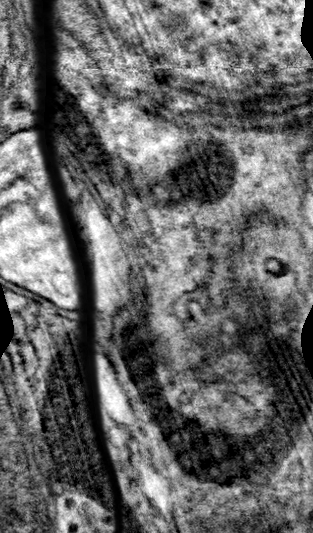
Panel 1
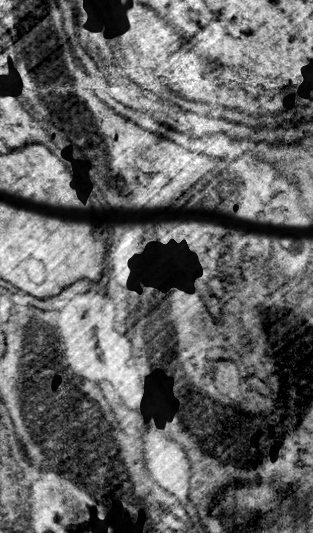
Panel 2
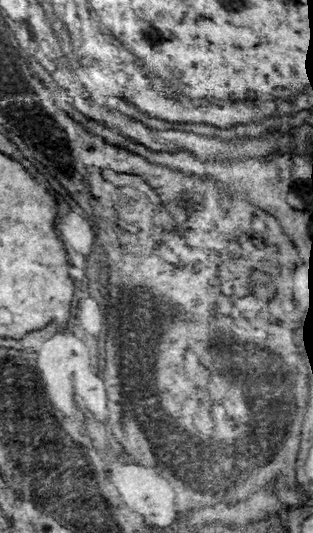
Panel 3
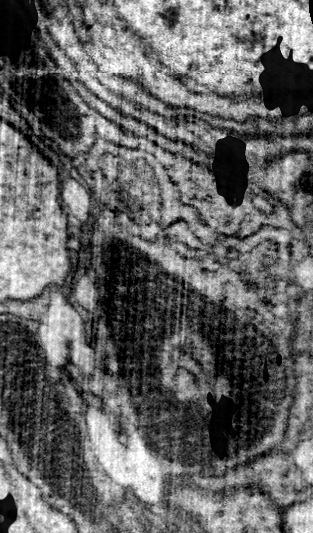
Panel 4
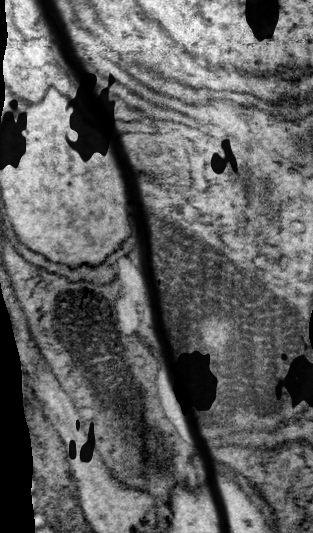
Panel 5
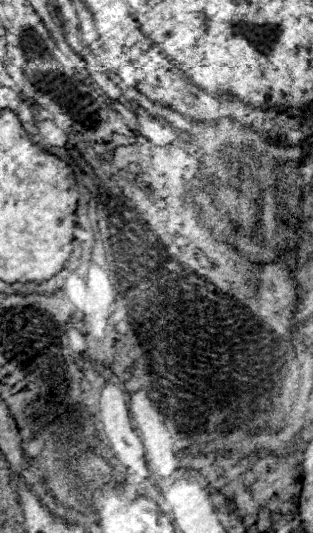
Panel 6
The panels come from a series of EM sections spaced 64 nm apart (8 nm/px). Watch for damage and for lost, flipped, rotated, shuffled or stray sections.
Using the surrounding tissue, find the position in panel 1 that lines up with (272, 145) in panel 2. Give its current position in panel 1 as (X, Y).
(260, 128)

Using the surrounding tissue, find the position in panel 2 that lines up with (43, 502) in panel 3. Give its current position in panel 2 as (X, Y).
(57, 456)

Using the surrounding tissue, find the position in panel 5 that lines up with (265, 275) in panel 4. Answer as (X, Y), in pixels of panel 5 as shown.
(297, 242)

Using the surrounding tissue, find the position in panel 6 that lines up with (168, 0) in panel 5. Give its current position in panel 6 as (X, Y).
(173, 19)

